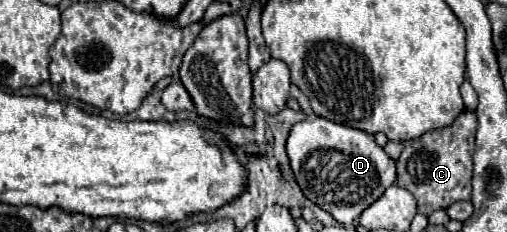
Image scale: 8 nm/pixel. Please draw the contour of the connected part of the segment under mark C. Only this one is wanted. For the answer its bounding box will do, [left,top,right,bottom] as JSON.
[396,110,476,216]

